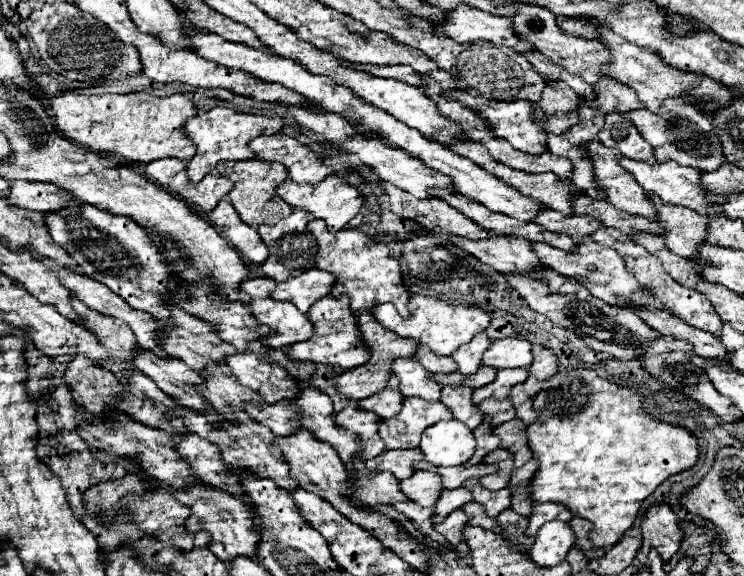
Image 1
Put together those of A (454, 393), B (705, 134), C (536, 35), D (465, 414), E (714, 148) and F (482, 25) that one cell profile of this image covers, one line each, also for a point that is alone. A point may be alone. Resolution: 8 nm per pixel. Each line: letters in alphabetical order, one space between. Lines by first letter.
A D
B E
C
F

